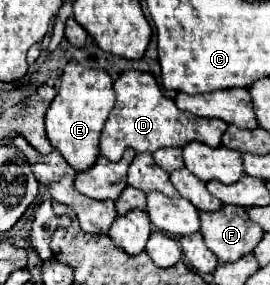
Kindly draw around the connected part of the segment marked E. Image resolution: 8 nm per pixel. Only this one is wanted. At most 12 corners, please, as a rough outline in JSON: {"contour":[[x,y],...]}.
{"contour":[[66,64],[46,112],[50,144],[76,172],[100,156],[116,96],[104,70]]}

